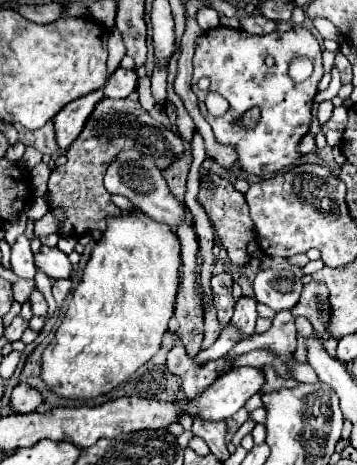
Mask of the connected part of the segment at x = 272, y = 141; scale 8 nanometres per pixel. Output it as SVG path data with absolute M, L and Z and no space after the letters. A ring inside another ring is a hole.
M215 27L205 31L195 45L193 57L193 93L199 99L201 115L213 127L215 139L223 145L237 147L237 163L253 175L271 175L275 171L285 171L297 163L301 157L297 151L297 143L311 127L311 107L313 97L317 93L317 83L323 77L323 63L321 63L321 47L315 35L303 27L293 27L285 33L273 31L269 35L249 35L241 29L227 29ZM313 53L315 71L313 75L303 81L295 83L289 77L289 63L295 57L309 57ZM265 57L273 57L275 65L267 67ZM207 77L211 81L209 89L199 89L197 81ZM215 91L229 101L229 111L223 117L213 117L205 107L205 95ZM259 107L261 119L255 129L235 129L233 121L239 119L245 111Z

